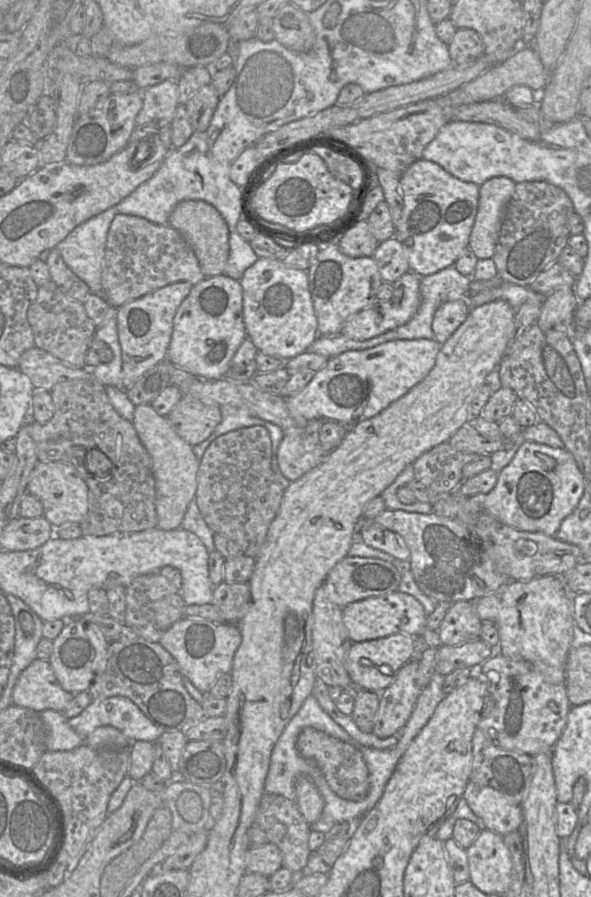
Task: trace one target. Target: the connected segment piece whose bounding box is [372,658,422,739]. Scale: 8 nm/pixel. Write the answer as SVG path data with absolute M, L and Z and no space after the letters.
M412 658L397 672L394 681L380 693L380 705L372 733L379 738L397 735L410 718L421 689L415 679L419 660Z

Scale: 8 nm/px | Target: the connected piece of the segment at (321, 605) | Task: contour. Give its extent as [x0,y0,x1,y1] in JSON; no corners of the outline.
[312,583,356,691]

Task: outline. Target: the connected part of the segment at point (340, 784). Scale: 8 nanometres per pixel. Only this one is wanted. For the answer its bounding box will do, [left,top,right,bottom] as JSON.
[296,727,369,801]

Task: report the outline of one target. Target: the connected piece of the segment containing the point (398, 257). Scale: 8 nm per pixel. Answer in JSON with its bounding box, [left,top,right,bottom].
[373,236,411,284]

